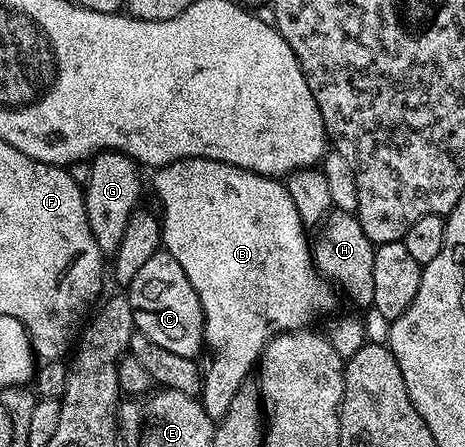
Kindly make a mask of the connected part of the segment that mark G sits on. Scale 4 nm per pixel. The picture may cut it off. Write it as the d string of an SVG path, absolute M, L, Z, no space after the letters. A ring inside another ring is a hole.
M113 151L98 154L90 161L90 166L92 175L88 175L88 183L84 186L88 227L92 231L92 239L96 239L103 254L114 255L120 247L120 239L124 239L128 219L134 214L134 210L139 208L143 170L138 162L128 155Z

